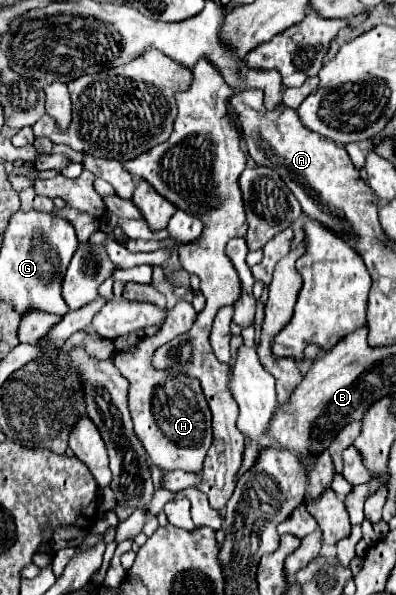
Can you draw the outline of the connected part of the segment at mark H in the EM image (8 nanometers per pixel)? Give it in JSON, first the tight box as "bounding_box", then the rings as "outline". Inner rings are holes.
{"bounding_box":[112,300,212,472],"outline":[[[180,300],[170,314],[162,330],[154,336],[144,336],[132,350],[120,350],[114,354],[112,362],[120,374],[130,382],[128,386],[128,408],[134,422],[134,434],[146,448],[148,456],[162,470],[186,470],[196,472],[204,462],[204,454],[212,442],[212,420],[210,408],[200,388],[200,382],[176,370],[156,370],[152,366],[152,356],[156,348],[170,342],[192,328],[196,320],[196,310],[190,302]]]}

